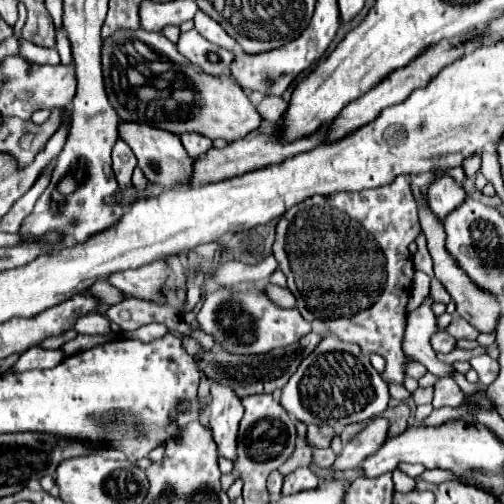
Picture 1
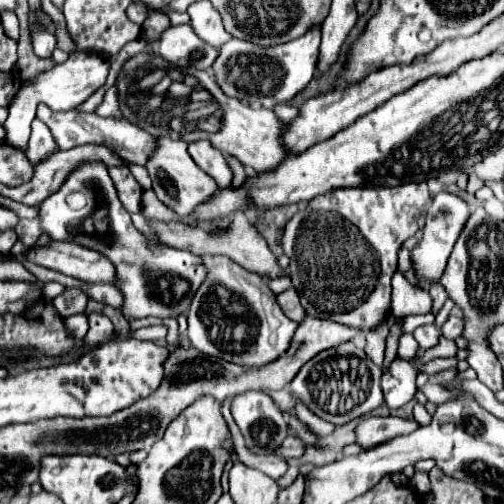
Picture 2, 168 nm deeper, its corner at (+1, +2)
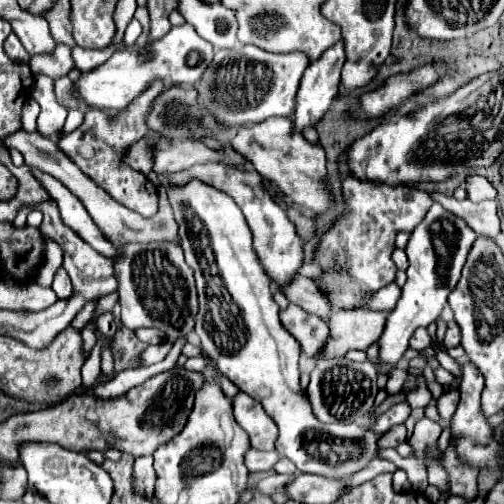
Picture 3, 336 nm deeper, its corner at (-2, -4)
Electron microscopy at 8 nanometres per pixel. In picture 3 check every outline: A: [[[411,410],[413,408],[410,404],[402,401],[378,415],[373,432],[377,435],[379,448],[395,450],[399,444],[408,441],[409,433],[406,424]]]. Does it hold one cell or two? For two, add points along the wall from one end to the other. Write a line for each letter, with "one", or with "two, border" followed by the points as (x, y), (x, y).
A: two, border (405, 425), (394, 425), (377, 435)

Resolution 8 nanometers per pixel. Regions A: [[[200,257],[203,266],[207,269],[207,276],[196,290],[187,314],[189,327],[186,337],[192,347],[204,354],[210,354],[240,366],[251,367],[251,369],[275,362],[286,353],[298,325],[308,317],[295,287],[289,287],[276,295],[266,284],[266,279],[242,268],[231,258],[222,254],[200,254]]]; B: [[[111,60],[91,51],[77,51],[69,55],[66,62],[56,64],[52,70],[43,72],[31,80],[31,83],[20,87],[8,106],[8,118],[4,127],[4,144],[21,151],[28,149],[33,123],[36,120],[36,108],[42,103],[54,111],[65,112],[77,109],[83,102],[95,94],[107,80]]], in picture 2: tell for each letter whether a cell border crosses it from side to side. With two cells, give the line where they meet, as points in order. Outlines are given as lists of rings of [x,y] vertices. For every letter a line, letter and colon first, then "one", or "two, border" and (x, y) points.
A: two, border (276, 295), (276, 302), (280, 310), (298, 324)
B: one

